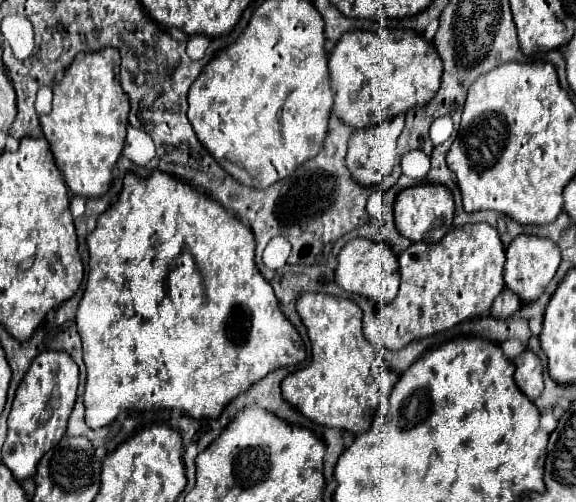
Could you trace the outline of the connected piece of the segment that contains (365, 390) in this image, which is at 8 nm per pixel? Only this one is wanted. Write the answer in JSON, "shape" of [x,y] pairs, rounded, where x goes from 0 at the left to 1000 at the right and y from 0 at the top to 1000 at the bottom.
{"shape":[[[528,586],[514,618],[535,653],[542,721],[490,757],[490,793],[549,845],[611,865],[635,861],[660,801],[677,793],[684,761],[660,701],[628,669],[628,618],[611,598],[569,586]]]}

